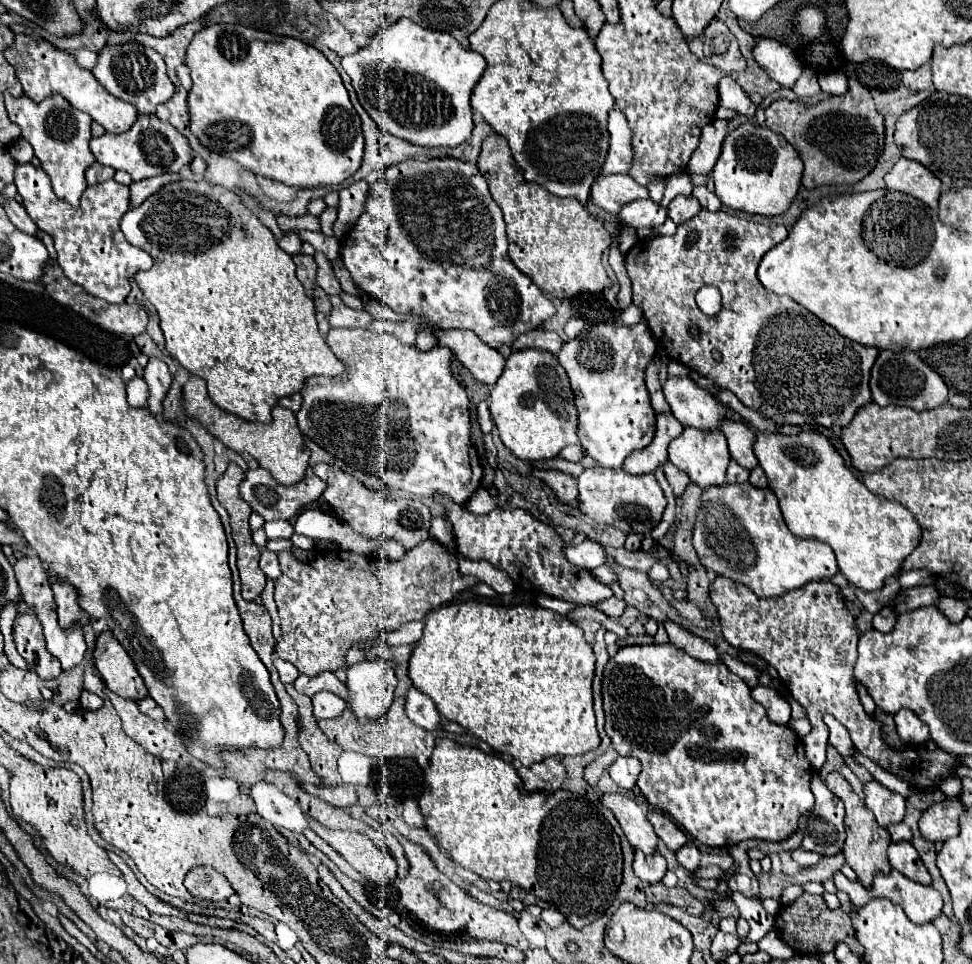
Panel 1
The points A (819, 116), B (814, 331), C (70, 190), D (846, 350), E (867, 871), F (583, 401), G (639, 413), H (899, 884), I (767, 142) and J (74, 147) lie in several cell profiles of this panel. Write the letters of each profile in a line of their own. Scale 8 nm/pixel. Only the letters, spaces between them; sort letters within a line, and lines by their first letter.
A
B D
C J
E
F G
H
I

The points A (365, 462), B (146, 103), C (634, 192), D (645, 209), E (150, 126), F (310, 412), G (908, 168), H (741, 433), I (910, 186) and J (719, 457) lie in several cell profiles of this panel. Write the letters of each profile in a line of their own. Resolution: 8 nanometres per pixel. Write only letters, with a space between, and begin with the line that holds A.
A F
B
C
D
E
G I
H
J

